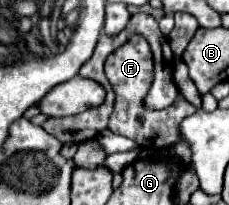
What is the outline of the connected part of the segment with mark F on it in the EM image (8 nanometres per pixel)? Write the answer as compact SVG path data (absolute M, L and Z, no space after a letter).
M136 35L130 37L130 41L126 41L126 45L118 47L114 53L108 55L106 59L106 77L110 79L110 83L114 85L116 91L116 103L114 103L114 113L110 115L110 125L108 129L112 133L124 135L132 141L136 141L138 145L142 145L142 149L150 149L150 151L160 151L160 149L168 149L170 145L174 145L180 139L180 123L190 117L196 107L192 103L188 103L184 99L184 95L176 97L174 105L166 107L166 109L146 109L144 99L152 87L154 81L154 59L152 59L152 51L150 45L144 37Z

